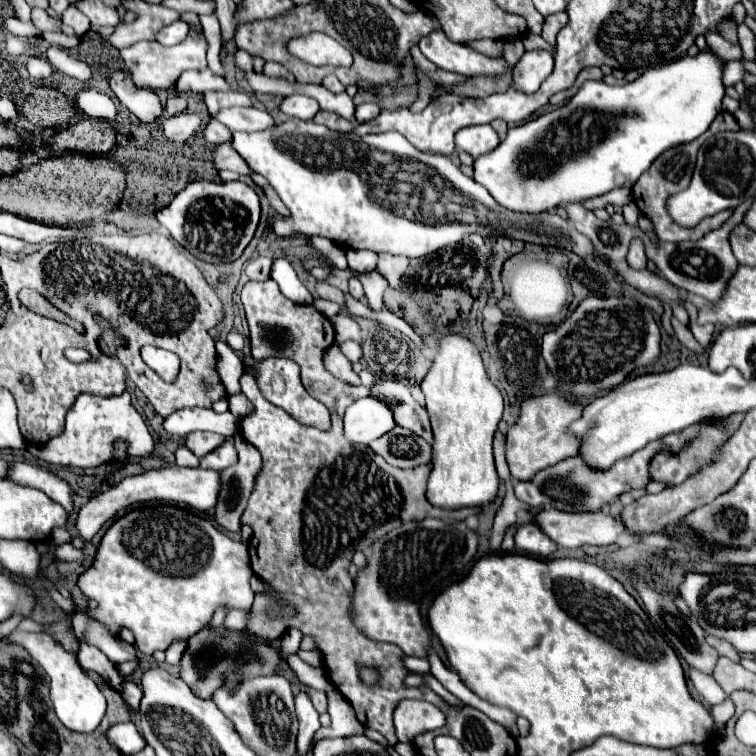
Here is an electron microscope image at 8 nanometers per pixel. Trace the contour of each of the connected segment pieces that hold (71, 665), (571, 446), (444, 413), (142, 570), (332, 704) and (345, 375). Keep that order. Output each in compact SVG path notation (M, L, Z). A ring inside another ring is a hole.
M16 630L10 636L6 636L2 642L20 644L48 672L48 676L50 676L50 698L52 698L52 704L54 704L54 710L56 710L60 722L66 728L70 728L74 732L92 732L92 730L96 730L96 726L100 724L100 720L104 716L106 700L104 700L100 688L96 686L96 682L90 680L82 672L82 668L80 668L74 654L66 652L60 644L56 644L46 634L30 634L30 632L18 632Z
M544 394L526 398L520 404L520 416L516 424L508 428L506 434L506 462L512 478L516 480L532 480L540 470L578 454L578 438L568 432L568 424L580 418L584 404L572 404L560 394Z
M458 334L444 336L438 348L438 354L434 358L434 364L426 374L426 378L422 380L422 392L426 396L426 410L430 414L430 424L434 432L432 472L428 478L426 500L436 508L446 508L446 510L458 510L468 506L482 508L494 502L498 494L500 478L496 474L494 456L492 456L492 436L502 418L504 400L500 390L490 382L476 346Z
M164 504L164 506L154 506L154 508L152 508L152 506L134 508L134 510L130 510L128 514L124 514L122 518L118 518L118 520L106 530L106 534L104 534L100 546L98 546L98 552L96 552L96 556L94 556L92 566L90 566L84 574L80 574L78 586L80 586L80 590L82 590L88 598L94 598L94 600L98 602L98 608L94 608L94 610L84 610L84 614L86 614L90 620L100 620L100 624L104 624L104 626L108 628L108 632L112 632L112 636L118 636L122 628L128 628L128 630L134 634L136 646L140 646L140 652L152 654L152 652L156 652L156 650L166 650L166 648L172 644L172 640L176 640L176 638L188 638L188 636L194 636L196 632L200 632L200 628L204 628L204 626L210 622L210 618L212 618L212 614L216 612L216 608L222 608L222 606L224 606L226 610L234 610L234 608L238 608L238 610L248 610L248 608L252 606L252 602L254 602L254 590L250 588L250 574L252 574L252 570L250 570L250 556L248 556L248 548L246 548L244 542L236 542L236 540L228 538L224 532L220 532L220 530L218 530L210 520L206 520L206 518L200 518L200 516L196 516L196 514L192 514L192 512L184 510L184 508Z
M330 692L328 694L328 714L332 718L332 726L330 728L320 728L314 736L314 742L322 740L322 738L332 738L332 736L364 734L364 726L358 722L350 702L340 692Z
M330 346L328 352L324 354L324 366L328 368L328 372L332 372L332 376L336 376L338 380L344 380L346 384L360 384L358 374L352 370L352 362L340 352L338 346Z

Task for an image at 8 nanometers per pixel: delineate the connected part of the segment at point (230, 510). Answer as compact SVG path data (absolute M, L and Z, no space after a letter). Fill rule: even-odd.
M236 434L233 441L238 453L238 462L234 466L230 466L228 484L226 484L226 490L220 490L214 518L226 530L238 532L240 516L242 516L248 496L252 492L254 478L262 466L262 462L260 462L262 458L260 458L260 452L256 448L252 448L252 444L248 444L240 434Z

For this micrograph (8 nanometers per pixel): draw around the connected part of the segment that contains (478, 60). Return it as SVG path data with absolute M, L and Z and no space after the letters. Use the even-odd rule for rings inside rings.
M442 30L424 36L418 48L438 68L448 72L458 72L464 76L476 76L476 74L496 76L502 74L506 66L506 62L500 58L488 58L468 46L448 40L448 36Z

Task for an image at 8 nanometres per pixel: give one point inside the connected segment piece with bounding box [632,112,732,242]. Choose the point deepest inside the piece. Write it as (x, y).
(671, 173)

